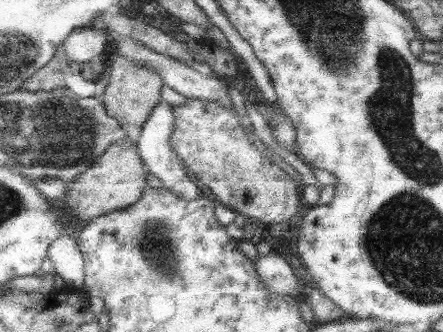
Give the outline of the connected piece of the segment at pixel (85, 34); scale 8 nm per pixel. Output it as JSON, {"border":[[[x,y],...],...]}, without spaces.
{"border":[[[91,26],[77,31],[70,31],[63,40],[64,56],[78,64],[90,62],[95,56],[101,55],[106,44],[106,30],[95,29]]]}

